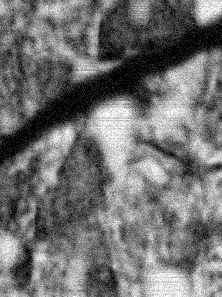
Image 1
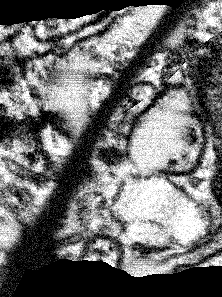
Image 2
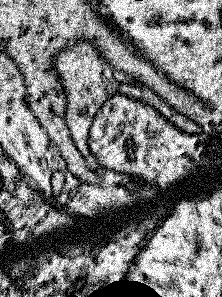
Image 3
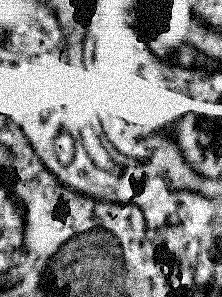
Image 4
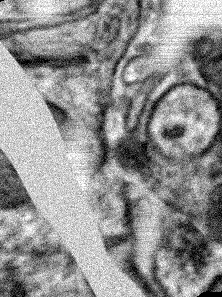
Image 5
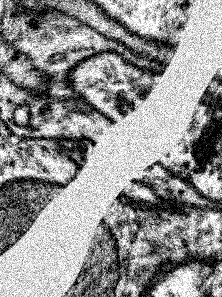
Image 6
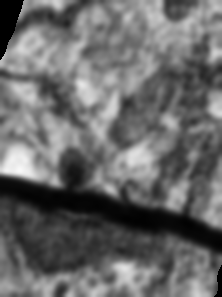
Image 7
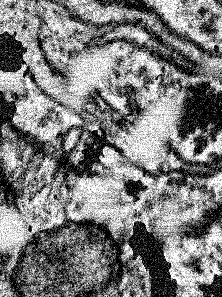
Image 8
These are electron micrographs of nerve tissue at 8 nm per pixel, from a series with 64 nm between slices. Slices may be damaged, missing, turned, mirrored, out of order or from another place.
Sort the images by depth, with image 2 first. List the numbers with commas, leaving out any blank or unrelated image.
2, 7, 1, 5, 4, 3, 8, 6

